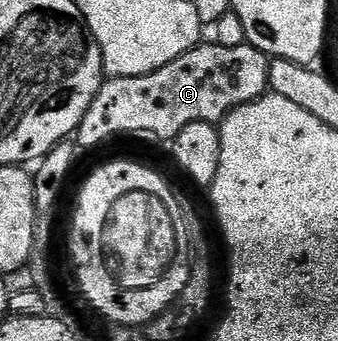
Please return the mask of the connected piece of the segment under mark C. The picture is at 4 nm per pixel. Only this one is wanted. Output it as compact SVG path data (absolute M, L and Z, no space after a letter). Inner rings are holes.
M249 43L206 44L187 49L184 55L151 73L103 80L96 99L92 99L92 107L78 122L77 144L94 149L121 133L151 133L170 143L188 123L220 123L236 107L257 101L267 92L271 58L265 53Z

